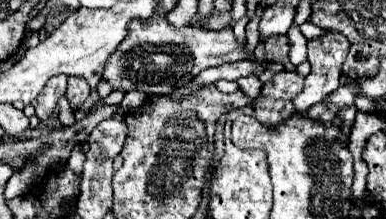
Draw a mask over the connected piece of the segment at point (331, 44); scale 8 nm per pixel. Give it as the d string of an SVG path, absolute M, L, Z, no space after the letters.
M323 31L321 37L309 39L307 47L311 73L305 77L303 91L293 99L297 111L307 111L339 87L341 65L347 57L349 41L339 31Z

